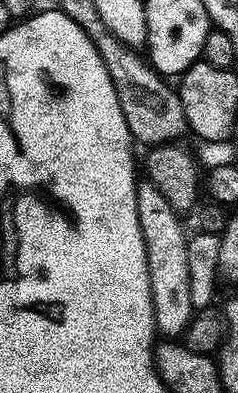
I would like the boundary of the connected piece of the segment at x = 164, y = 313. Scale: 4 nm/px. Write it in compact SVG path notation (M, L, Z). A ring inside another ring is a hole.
M148 179L138 186L138 210L140 231L144 235L144 247L148 255L154 319L157 328L161 332L163 329L167 338L178 339L185 334L196 314L192 301L192 270L188 267L191 238L186 237L186 229L182 226L183 218L174 210L172 203L164 199L160 187L156 187Z

